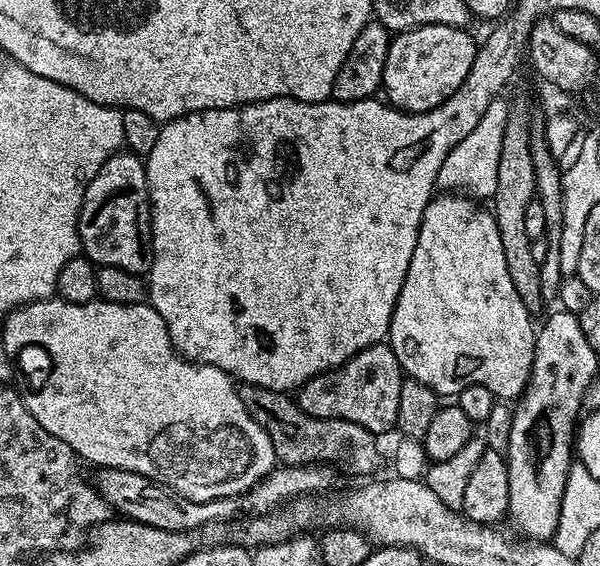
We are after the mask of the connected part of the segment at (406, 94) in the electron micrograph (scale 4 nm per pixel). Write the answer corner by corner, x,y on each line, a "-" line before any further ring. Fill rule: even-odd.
436,24
395,33
384,60
382,90
385,101
408,114
423,114
444,104
444,100
464,84
468,72
472,72
478,42
470,32
461,26

